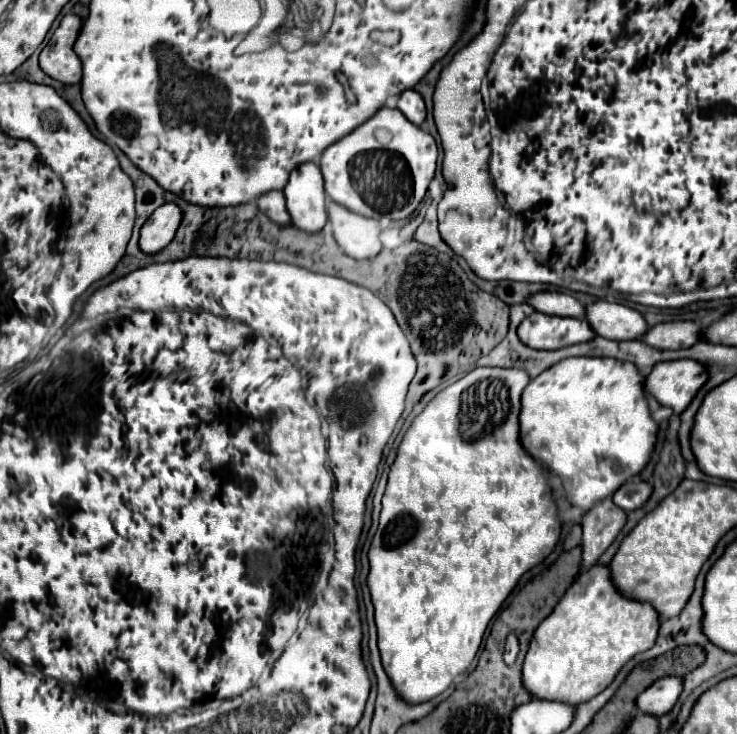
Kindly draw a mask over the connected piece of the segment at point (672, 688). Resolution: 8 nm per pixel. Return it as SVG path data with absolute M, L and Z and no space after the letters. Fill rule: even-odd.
M663 677L641 693L641 697L637 699L637 707L641 713L653 713L655 717L661 717L673 709L681 691L683 677Z

